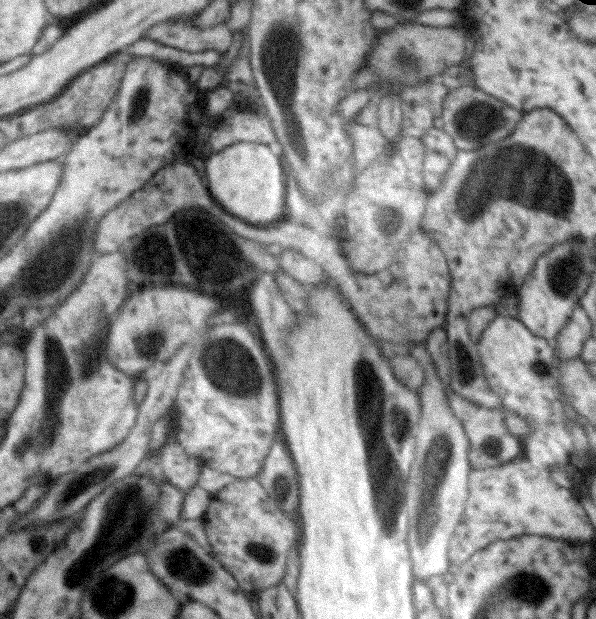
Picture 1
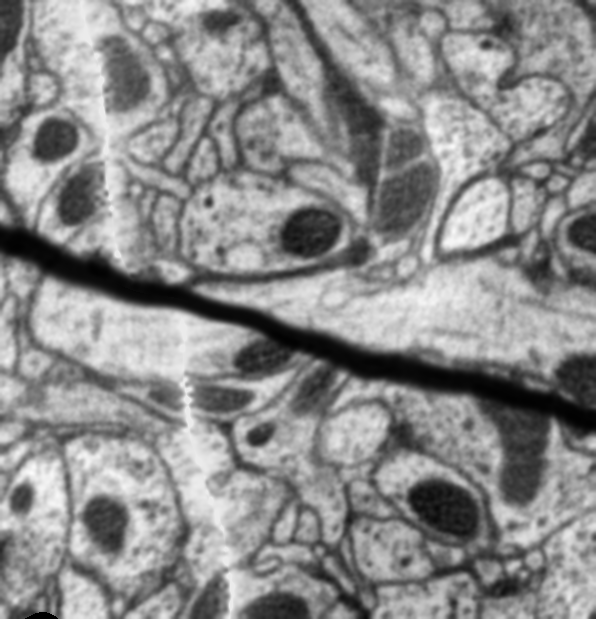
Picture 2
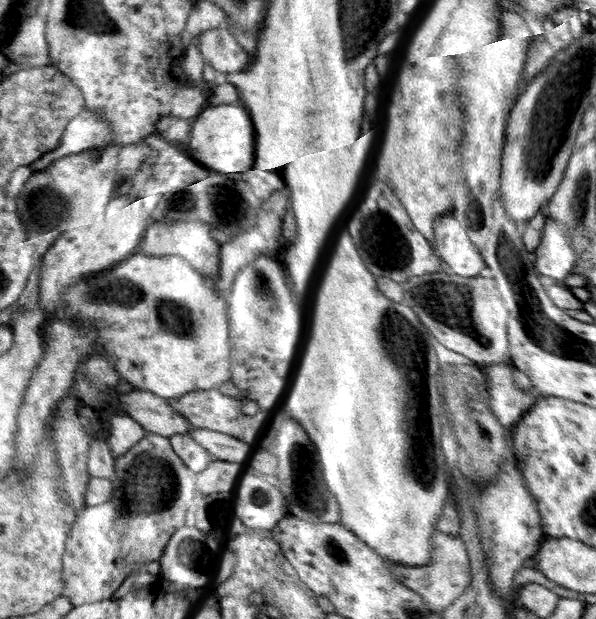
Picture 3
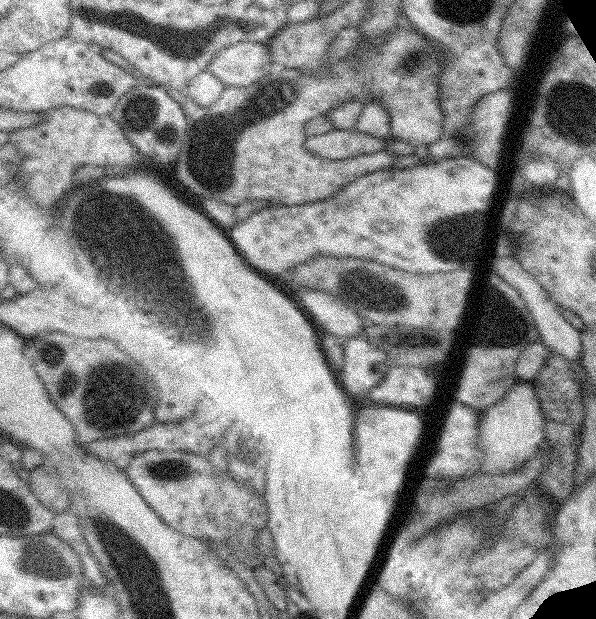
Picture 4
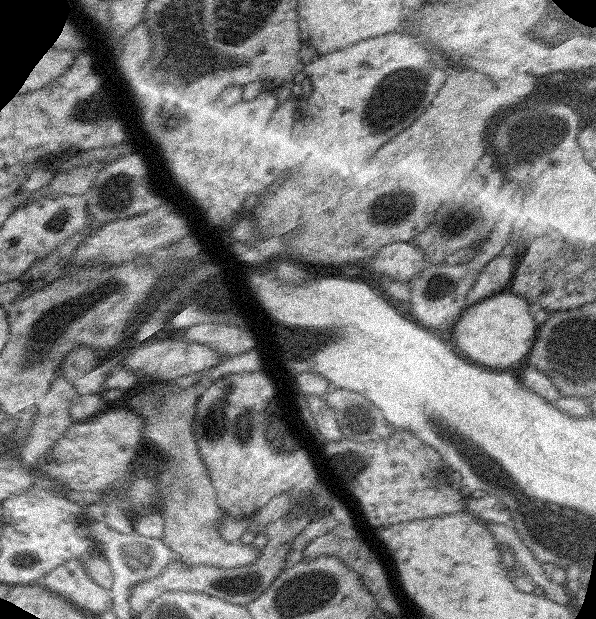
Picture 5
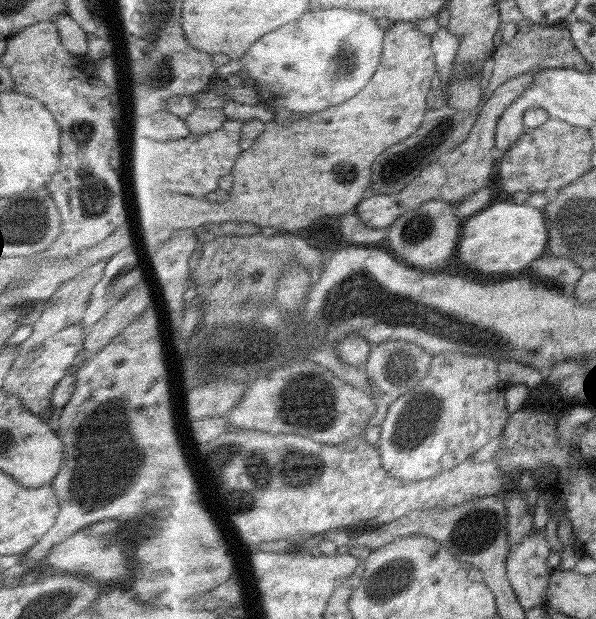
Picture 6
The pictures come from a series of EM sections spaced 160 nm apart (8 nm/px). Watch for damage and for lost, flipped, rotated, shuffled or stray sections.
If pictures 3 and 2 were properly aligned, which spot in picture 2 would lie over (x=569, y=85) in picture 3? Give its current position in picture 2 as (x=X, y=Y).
(x=494, y=534)

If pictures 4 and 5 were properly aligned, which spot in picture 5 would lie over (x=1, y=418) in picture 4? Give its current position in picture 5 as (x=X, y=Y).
(x=198, y=514)

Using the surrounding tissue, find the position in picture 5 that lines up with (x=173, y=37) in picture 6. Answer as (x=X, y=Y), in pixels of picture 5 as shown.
(x=282, y=21)

